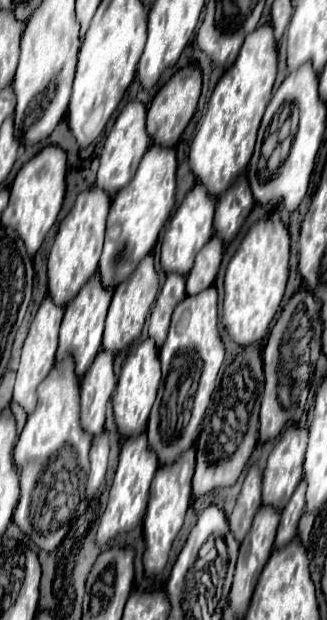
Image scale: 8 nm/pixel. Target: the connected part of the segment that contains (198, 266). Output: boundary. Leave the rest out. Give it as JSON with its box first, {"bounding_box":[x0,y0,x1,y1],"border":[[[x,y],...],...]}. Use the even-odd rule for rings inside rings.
{"bounding_box":[187,235,223,295],"border":[[[213,235],[211,241],[199,251],[191,273],[187,275],[187,295],[197,295],[211,287],[223,259],[223,241]]]}

